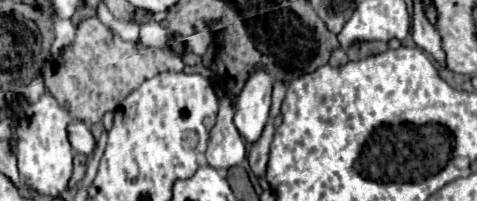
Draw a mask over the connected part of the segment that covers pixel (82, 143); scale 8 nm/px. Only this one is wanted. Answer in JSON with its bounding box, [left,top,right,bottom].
[68,122,96,154]

